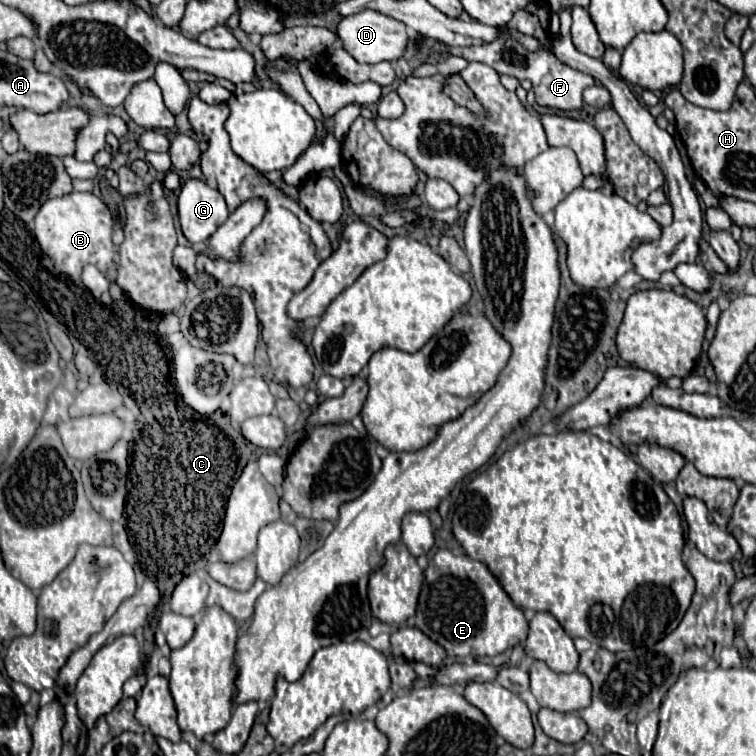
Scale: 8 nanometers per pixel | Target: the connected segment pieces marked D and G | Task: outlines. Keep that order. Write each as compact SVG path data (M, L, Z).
M364 10L352 16L344 16L338 26L336 26L336 36L340 38L344 50L354 58L360 60L360 64L374 64L374 62L382 62L382 60L398 60L408 44L408 34L406 34L406 26L400 24L398 20L384 16L380 12L372 12L372 10Z
M188 180L178 196L178 216L188 242L204 244L228 218L224 196L204 180Z

